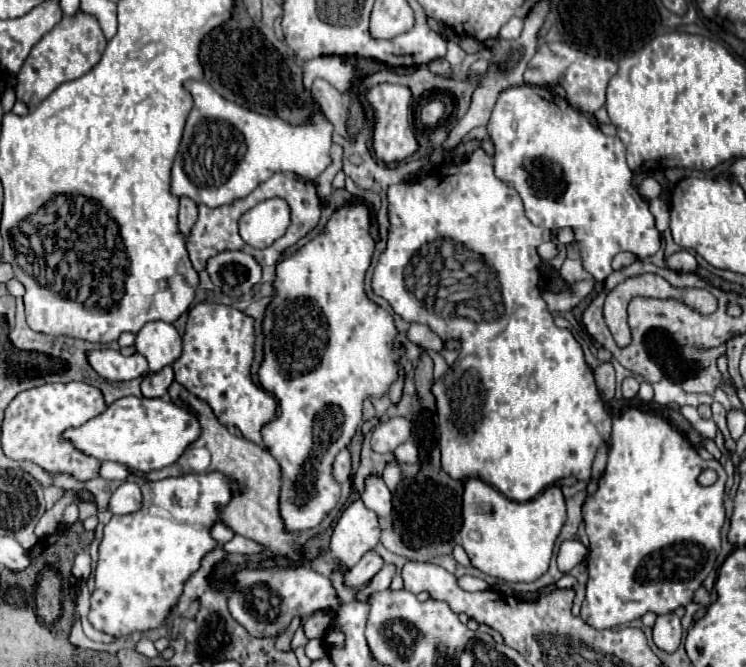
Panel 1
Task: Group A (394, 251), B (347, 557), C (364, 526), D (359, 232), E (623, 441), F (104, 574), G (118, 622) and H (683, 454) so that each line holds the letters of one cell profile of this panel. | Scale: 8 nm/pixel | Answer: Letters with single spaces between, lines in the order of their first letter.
A
B C
D
E H
F G

